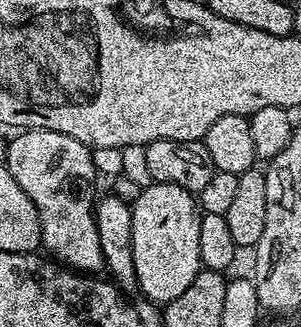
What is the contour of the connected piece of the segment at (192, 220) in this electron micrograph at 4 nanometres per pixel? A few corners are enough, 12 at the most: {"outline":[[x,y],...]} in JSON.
{"outline":[[172,183],[132,201],[138,293],[164,307],[201,273],[200,206]]}

